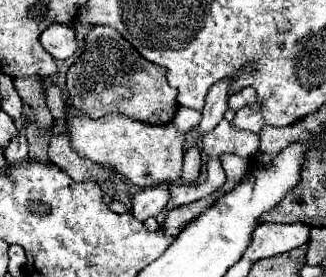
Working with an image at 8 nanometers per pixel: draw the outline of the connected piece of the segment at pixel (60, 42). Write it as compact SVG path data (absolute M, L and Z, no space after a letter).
M49 25L41 35L41 43L55 59L69 59L77 51L75 29L71 25Z

